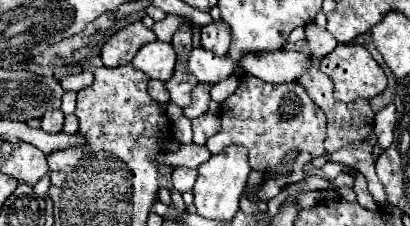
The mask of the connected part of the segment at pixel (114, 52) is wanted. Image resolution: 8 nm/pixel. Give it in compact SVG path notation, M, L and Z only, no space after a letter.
M133 22L129 26L117 30L101 48L103 66L115 68L115 66L131 62L135 58L135 54L139 52L139 48L153 40L155 40L153 30L143 26L143 22Z

